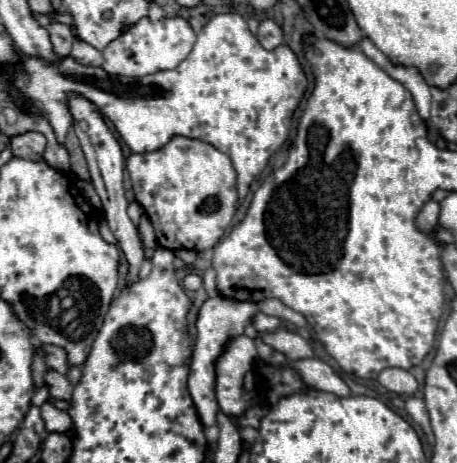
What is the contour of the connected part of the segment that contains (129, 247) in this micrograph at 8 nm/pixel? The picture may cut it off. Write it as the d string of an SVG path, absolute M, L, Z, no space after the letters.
M71 98L71 102L67 102L67 104L69 104L71 116L73 116L73 130L79 138L79 144L83 148L83 154L85 154L85 160L87 160L87 166L89 166L91 184L93 184L93 188L99 194L101 204L103 204L105 220L107 220L111 232L117 238L117 244L121 246L121 250L125 252L125 258L129 262L127 282L131 284L131 282L137 280L139 266L141 266L145 256L143 256L143 246L141 246L139 232L127 216L127 198L123 194L123 164L125 164L125 158L121 154L121 146L115 140L115 136L111 134L107 122L99 114L99 110L95 110L95 106L91 106L91 102L87 102L87 98Z

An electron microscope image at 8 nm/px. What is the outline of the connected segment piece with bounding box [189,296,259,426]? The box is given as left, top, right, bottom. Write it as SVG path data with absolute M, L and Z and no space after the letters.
M223 296L209 298L199 310L197 318L197 342L193 346L193 358L191 358L191 374L189 374L189 392L197 406L197 412L201 416L203 426L213 426L215 416L219 412L217 400L215 400L215 362L225 352L231 338L243 336L245 326L251 324L253 316L259 312L257 304L253 302L237 302Z

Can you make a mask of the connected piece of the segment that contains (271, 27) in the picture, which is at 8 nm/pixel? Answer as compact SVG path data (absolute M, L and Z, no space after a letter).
M263 20L259 24L257 40L261 42L263 48L273 50L273 48L277 48L277 46L283 44L283 32L281 32L281 28L279 28L279 24L275 20Z

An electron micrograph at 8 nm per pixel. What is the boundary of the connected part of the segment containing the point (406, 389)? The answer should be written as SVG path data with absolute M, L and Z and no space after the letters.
M386 368L379 374L379 384L385 386L389 392L399 396L411 396L417 390L417 380L408 370L400 368Z

